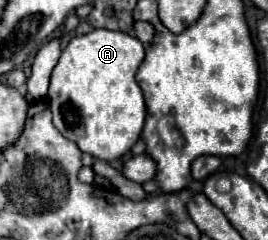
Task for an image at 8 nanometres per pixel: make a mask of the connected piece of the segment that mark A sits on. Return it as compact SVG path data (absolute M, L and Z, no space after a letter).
M107 28L93 30L83 36L73 36L67 44L67 48L61 52L61 58L57 66L51 72L51 84L49 84L49 106L53 112L53 124L55 128L69 140L73 140L79 150L101 158L101 160L117 160L123 154L127 154L133 144L139 140L143 122L145 122L145 100L143 92L139 90L139 84L135 80L137 68L145 56L143 44L127 34L127 32L115 32Z

